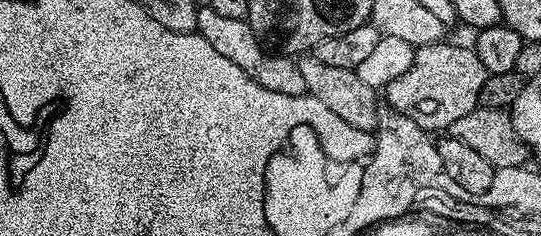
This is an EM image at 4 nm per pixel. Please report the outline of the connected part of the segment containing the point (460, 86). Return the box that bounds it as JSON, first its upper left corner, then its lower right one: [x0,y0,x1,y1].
[383,40,489,131]

